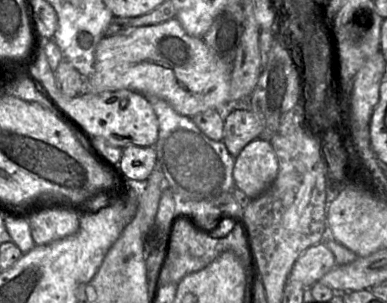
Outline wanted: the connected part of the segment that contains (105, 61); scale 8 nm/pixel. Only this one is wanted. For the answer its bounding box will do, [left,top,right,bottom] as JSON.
[85,18,231,118]

